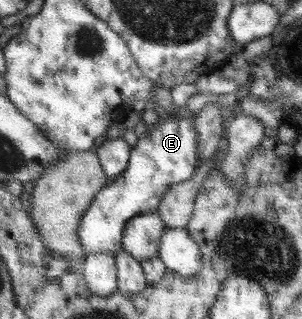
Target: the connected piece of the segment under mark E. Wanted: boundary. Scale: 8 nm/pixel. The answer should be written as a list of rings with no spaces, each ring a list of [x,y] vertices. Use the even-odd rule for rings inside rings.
[[[165,115],[161,121],[138,137],[131,148],[127,168],[108,186],[96,194],[96,200],[86,210],[78,226],[82,249],[89,253],[121,251],[122,233],[126,223],[135,216],[156,212],[165,191],[170,186],[185,182],[196,172],[198,164],[198,131],[188,116]]]

